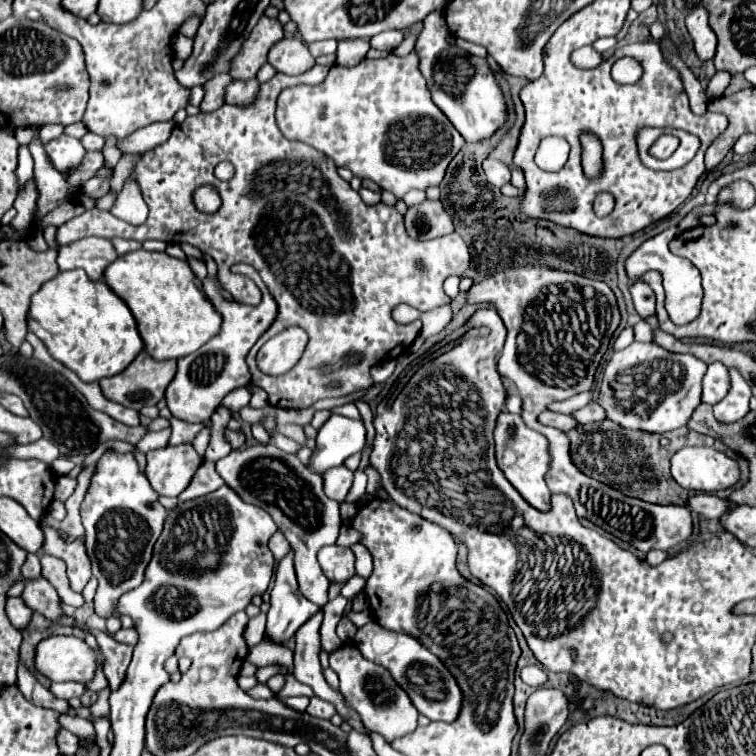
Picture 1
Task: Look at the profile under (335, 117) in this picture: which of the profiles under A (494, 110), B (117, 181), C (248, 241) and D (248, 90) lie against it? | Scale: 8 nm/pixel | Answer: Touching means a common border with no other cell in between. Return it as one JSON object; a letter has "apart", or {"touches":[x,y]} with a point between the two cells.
{"A":{"touches":[434,101]},"B":"apart","C":{"touches":[296,140]},"D":"apart"}

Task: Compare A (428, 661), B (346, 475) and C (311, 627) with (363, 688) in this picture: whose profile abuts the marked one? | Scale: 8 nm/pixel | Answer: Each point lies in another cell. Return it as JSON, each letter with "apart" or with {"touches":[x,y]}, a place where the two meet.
{"A":{"touches":[390,673]},"B":"apart","C":{"touches":[344,697]}}

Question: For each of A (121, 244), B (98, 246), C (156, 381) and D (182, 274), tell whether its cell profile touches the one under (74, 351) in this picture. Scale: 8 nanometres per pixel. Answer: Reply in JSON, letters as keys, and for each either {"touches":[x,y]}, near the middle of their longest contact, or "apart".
{"A":"apart","B":{"touches":[81,270]},"C":{"touches":[123,369]},"D":{"touches":[128,309]}}

